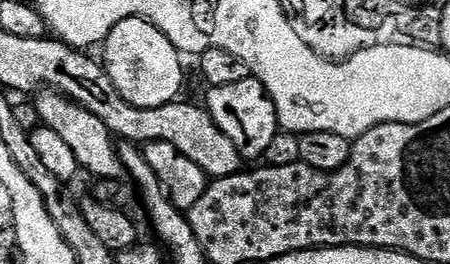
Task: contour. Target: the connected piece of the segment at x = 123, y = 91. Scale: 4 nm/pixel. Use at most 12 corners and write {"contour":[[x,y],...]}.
{"contour":[[148,20],[118,22],[102,63],[118,94],[166,106],[184,84],[182,53]]}

